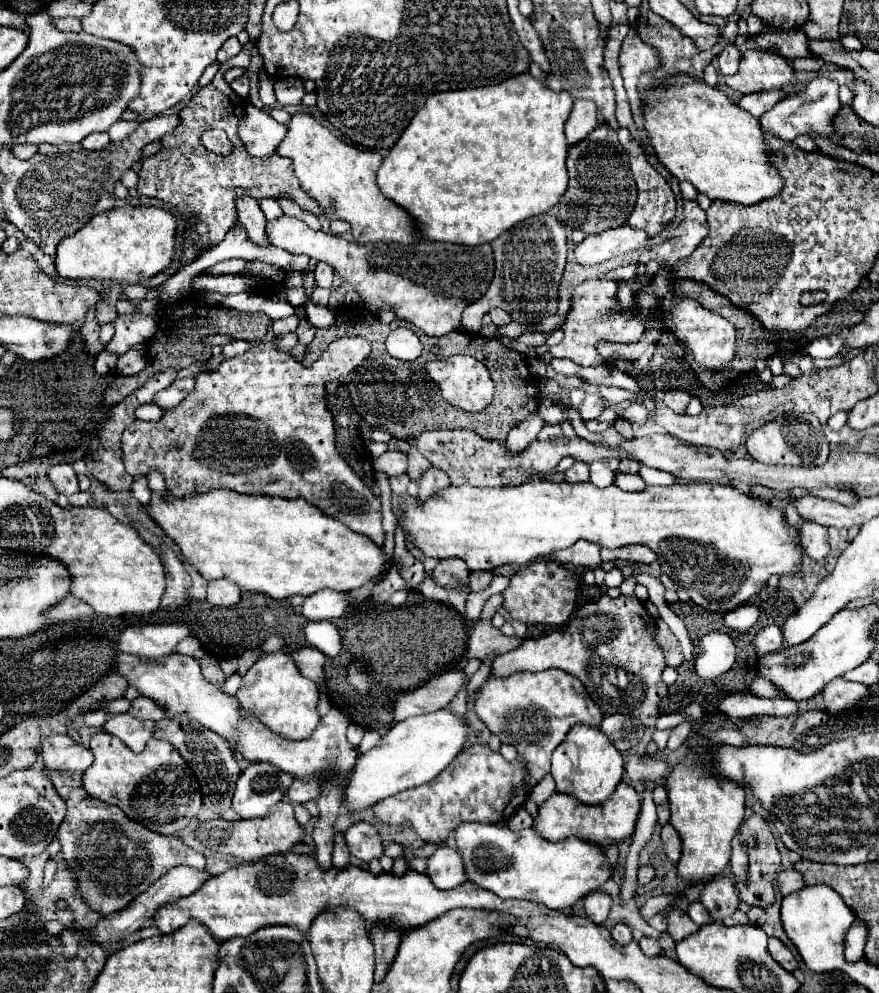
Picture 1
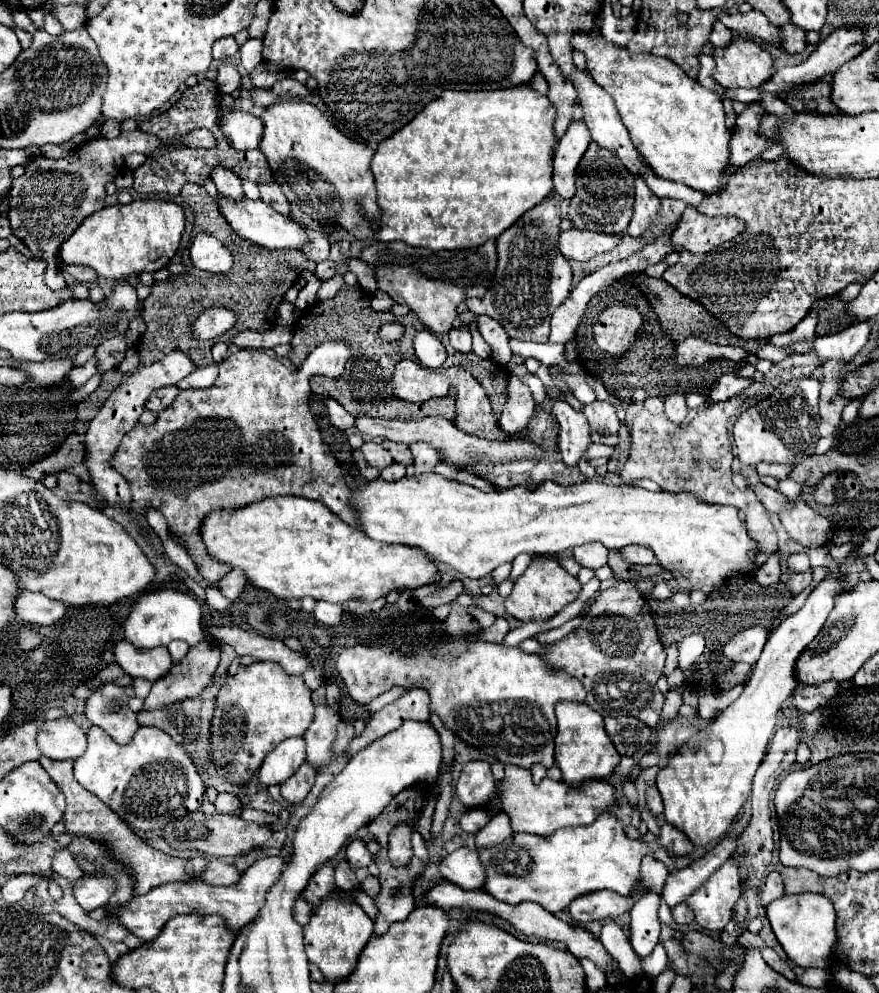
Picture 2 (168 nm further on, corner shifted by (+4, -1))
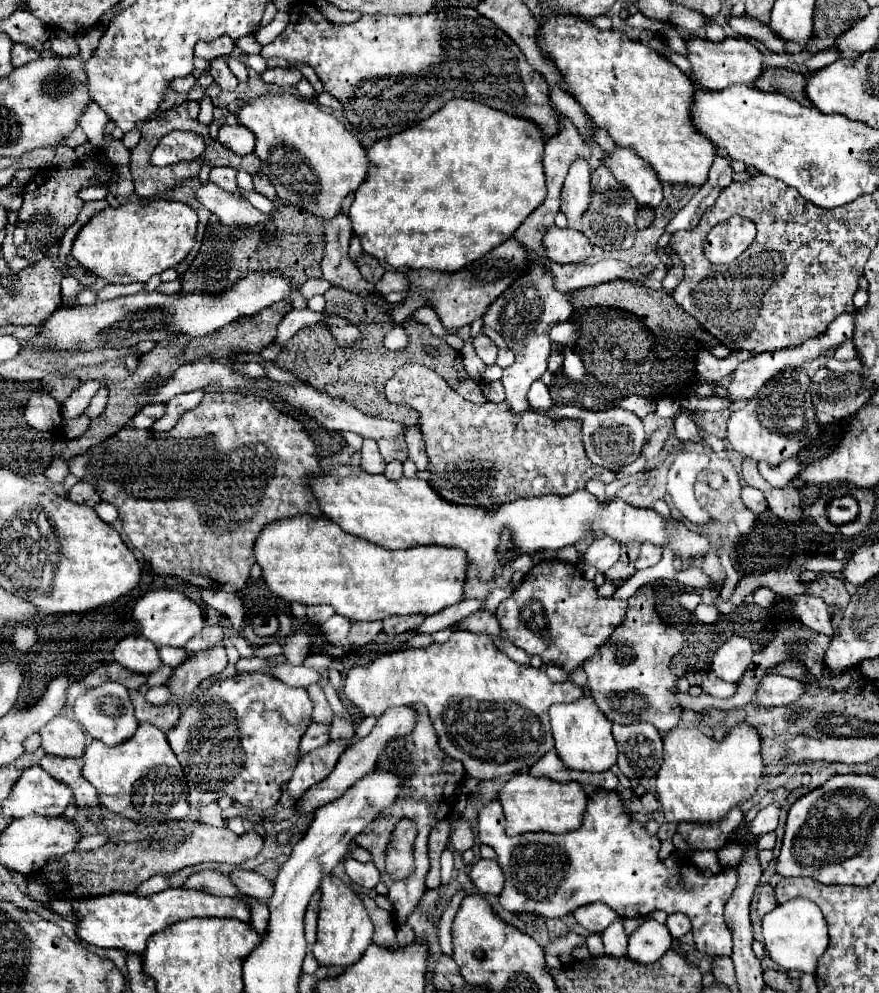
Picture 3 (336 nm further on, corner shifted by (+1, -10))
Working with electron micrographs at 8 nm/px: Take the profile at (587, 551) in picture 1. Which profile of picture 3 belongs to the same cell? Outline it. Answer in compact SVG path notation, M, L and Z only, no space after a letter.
M600 536L598 540L594 540L594 544L586 550L584 556L588 564L598 568L598 572L606 572L620 558L620 544L610 536Z

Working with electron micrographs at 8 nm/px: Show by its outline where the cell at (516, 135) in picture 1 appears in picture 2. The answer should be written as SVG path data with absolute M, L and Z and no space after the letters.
M519 85L509 89L497 91L443 91L443 95L431 103L411 121L403 131L397 131L387 143L379 143L375 157L371 161L371 171L377 185L377 201L383 209L383 217L379 221L379 239L381 241L403 241L413 247L427 247L427 249L469 249L479 247L489 239L499 237L507 227L511 227L527 209L539 205L549 193L553 191L553 147L557 143L553 125L557 119L557 109L551 101L537 93L531 85Z

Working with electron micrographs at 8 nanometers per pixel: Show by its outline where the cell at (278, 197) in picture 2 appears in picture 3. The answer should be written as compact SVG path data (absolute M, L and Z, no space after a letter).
M264 172L252 174L252 180L254 180L254 190L256 190L256 192L264 194L264 196L270 198L270 200L276 200L276 198L278 198L276 192L274 192L274 186L270 184L270 180L268 180L268 176L266 176Z

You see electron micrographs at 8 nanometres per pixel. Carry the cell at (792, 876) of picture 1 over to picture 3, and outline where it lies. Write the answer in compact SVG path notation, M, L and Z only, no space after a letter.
M764 884L760 888L758 894L758 916L764 918L764 914L768 914L770 910L776 908L776 900L774 900L774 888L770 884Z

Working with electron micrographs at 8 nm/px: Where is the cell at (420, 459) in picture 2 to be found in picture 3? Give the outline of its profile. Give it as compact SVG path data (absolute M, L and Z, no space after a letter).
M404 426L404 440L408 444L408 456L410 456L410 460L414 460L414 464L418 466L418 470L426 470L428 456L424 452L424 440L422 440L420 428L418 426Z

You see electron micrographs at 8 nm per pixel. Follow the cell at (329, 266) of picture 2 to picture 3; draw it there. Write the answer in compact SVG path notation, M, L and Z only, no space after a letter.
M338 212L334 218L324 220L324 258L322 258L322 272L324 278L344 290L354 294L372 294L374 284L360 280L360 272L356 264L348 256L348 246L352 238L352 224L350 218Z

